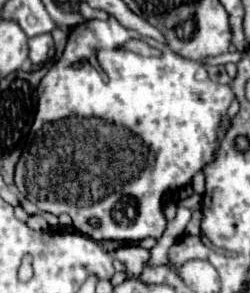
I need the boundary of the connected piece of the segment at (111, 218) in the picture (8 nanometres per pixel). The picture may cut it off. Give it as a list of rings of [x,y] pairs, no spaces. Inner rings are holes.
[[[108,17],[106,21],[98,21],[98,19],[84,21],[76,27],[72,27],[72,31],[68,35],[68,45],[66,45],[60,61],[48,69],[48,73],[42,77],[42,81],[38,85],[38,109],[36,109],[36,119],[34,119],[36,125],[32,127],[32,133],[30,133],[30,137],[32,137],[30,145],[26,147],[26,151],[22,153],[22,157],[16,165],[16,187],[20,189],[20,195],[30,199],[38,209],[48,211],[52,215],[62,215],[62,213],[70,215],[74,221],[74,227],[94,241],[142,241],[146,237],[158,239],[158,237],[162,237],[162,233],[166,229],[166,217],[162,213],[164,195],[168,191],[186,187],[192,181],[192,177],[198,171],[202,171],[206,163],[210,163],[212,153],[214,153],[214,143],[216,143],[216,125],[218,125],[220,117],[226,113],[232,99],[234,99],[234,91],[230,85],[214,83],[208,77],[202,63],[196,63],[196,61],[190,61],[190,59],[184,59],[184,57],[172,53],[172,49],[168,45],[162,45],[150,37],[144,37],[144,35],[136,33],[134,29],[126,29],[114,17]],[[128,39],[142,39],[150,47],[158,49],[162,55],[160,57],[142,57],[132,51],[118,49],[118,43],[126,43]],[[94,59],[96,59],[96,65],[88,63]],[[78,61],[86,61],[86,63],[80,67],[74,67],[74,63],[78,63]],[[90,217],[100,219],[98,229],[90,229],[90,225],[88,225]]]

